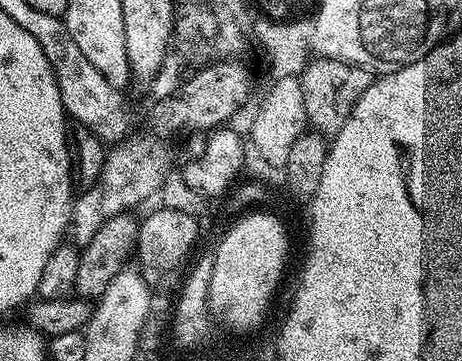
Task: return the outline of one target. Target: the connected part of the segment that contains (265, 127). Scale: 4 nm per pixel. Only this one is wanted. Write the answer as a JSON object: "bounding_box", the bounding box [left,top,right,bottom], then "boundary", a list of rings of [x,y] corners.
{"bounding_box":[243,75,306,174],"boundary":[[[297,75],[282,76],[269,88],[250,126],[250,132],[246,134],[246,139],[243,142],[244,167],[247,173],[266,174],[272,170],[279,171],[283,169],[288,154],[290,154],[290,148],[302,133],[304,126],[302,119],[305,117],[306,112],[305,102],[301,98],[303,92],[303,85]]]}

